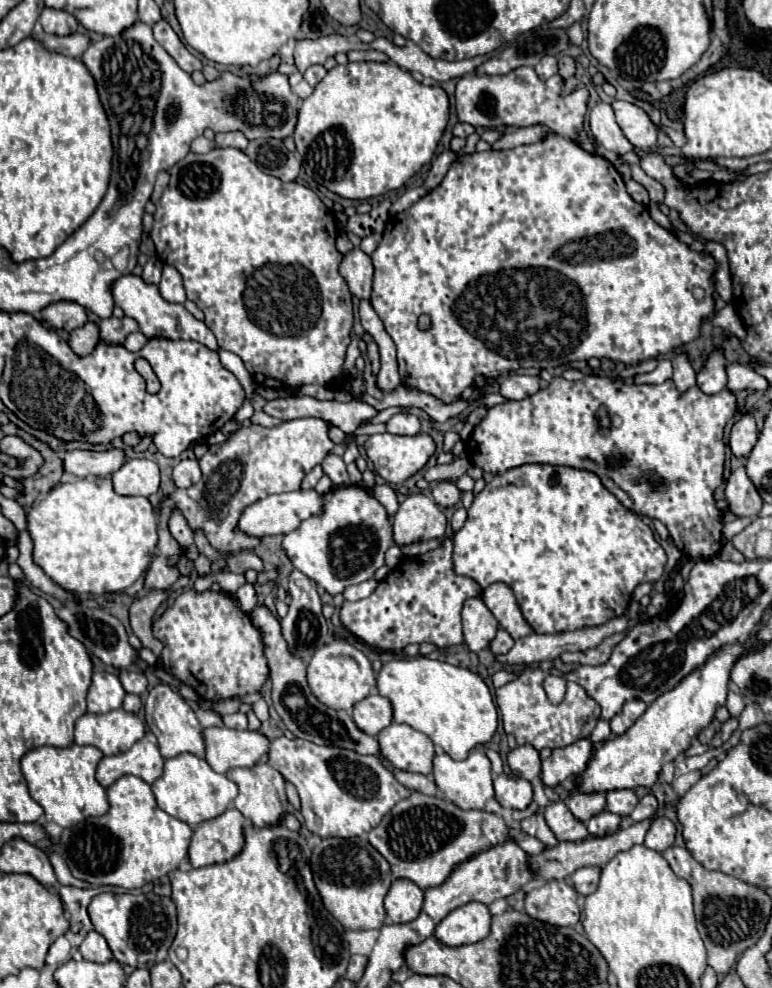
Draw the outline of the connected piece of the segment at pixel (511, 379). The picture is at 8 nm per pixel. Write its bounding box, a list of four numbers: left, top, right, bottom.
[501,375,541,399]

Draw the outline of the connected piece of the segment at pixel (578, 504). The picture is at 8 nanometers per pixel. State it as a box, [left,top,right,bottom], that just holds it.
[453,465,667,633]

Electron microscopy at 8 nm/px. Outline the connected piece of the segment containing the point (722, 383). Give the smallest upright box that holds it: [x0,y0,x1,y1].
[697,347,727,393]

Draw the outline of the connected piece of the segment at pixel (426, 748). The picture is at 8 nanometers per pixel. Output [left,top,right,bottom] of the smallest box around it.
[377,723,435,775]

